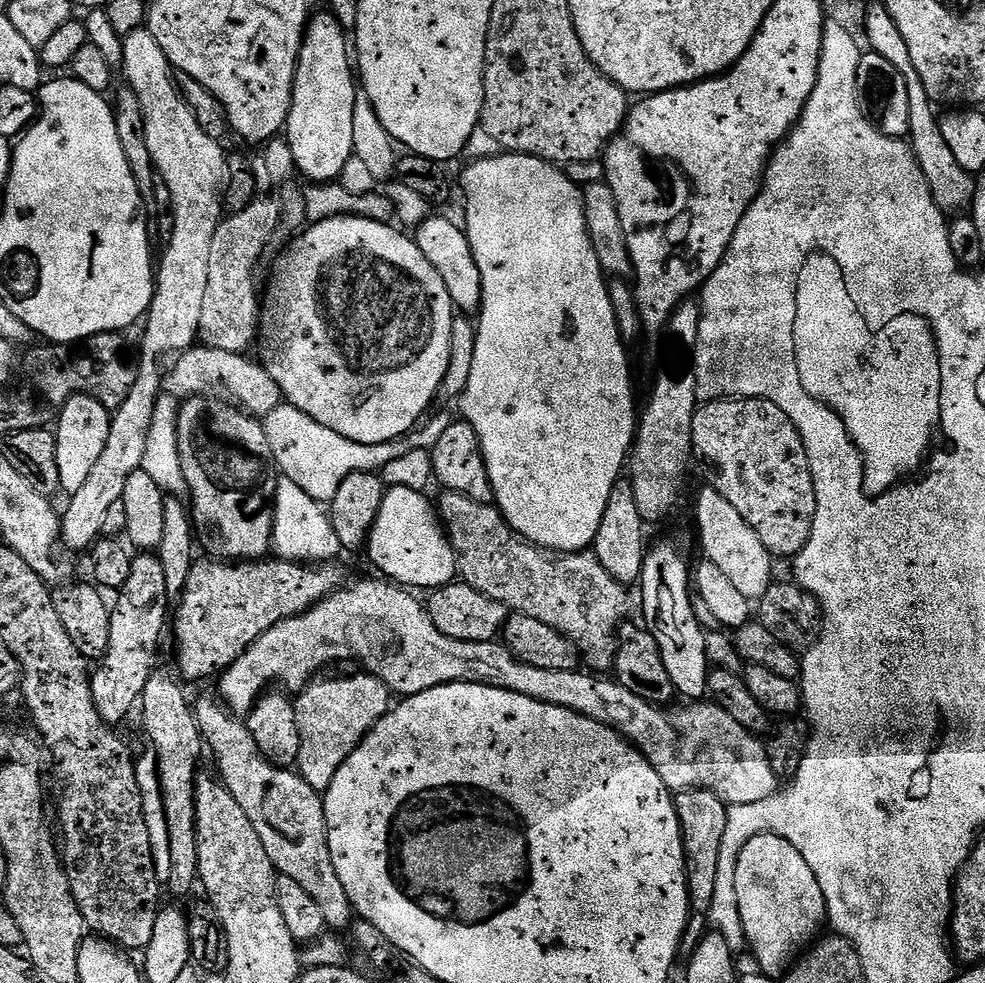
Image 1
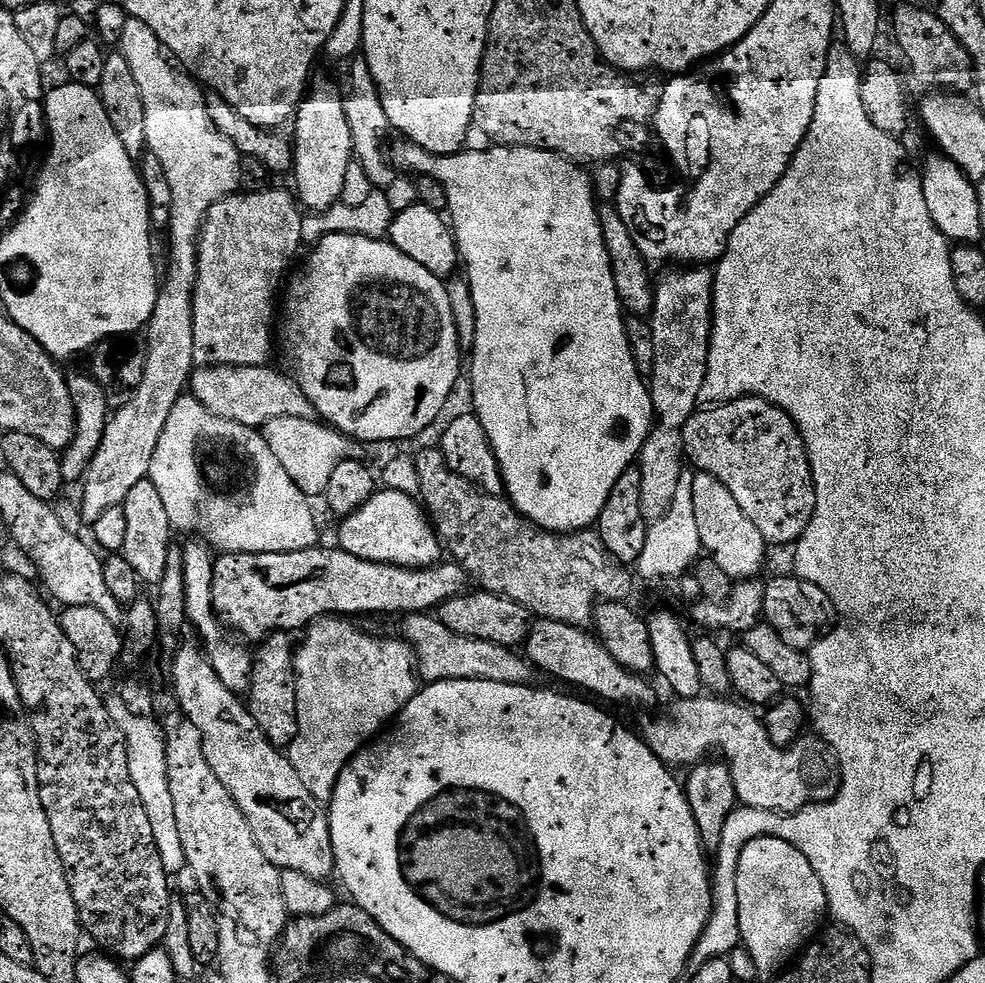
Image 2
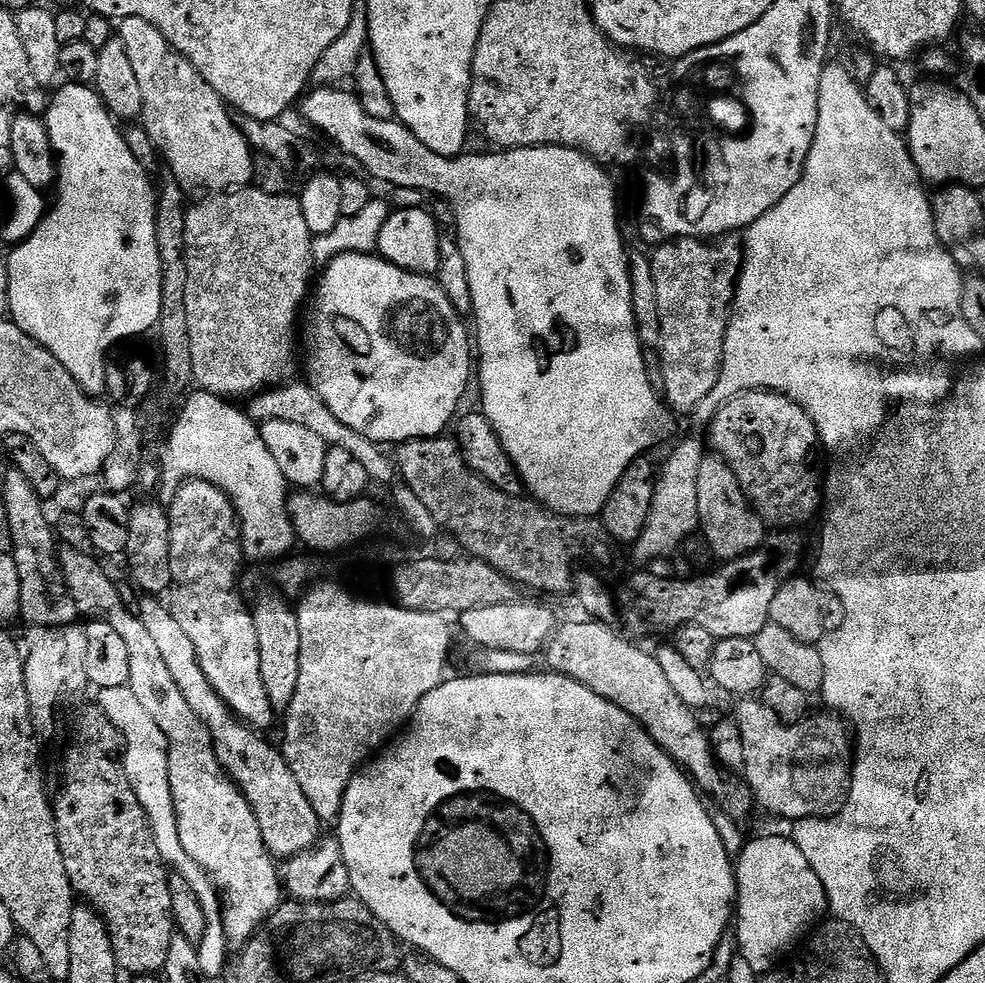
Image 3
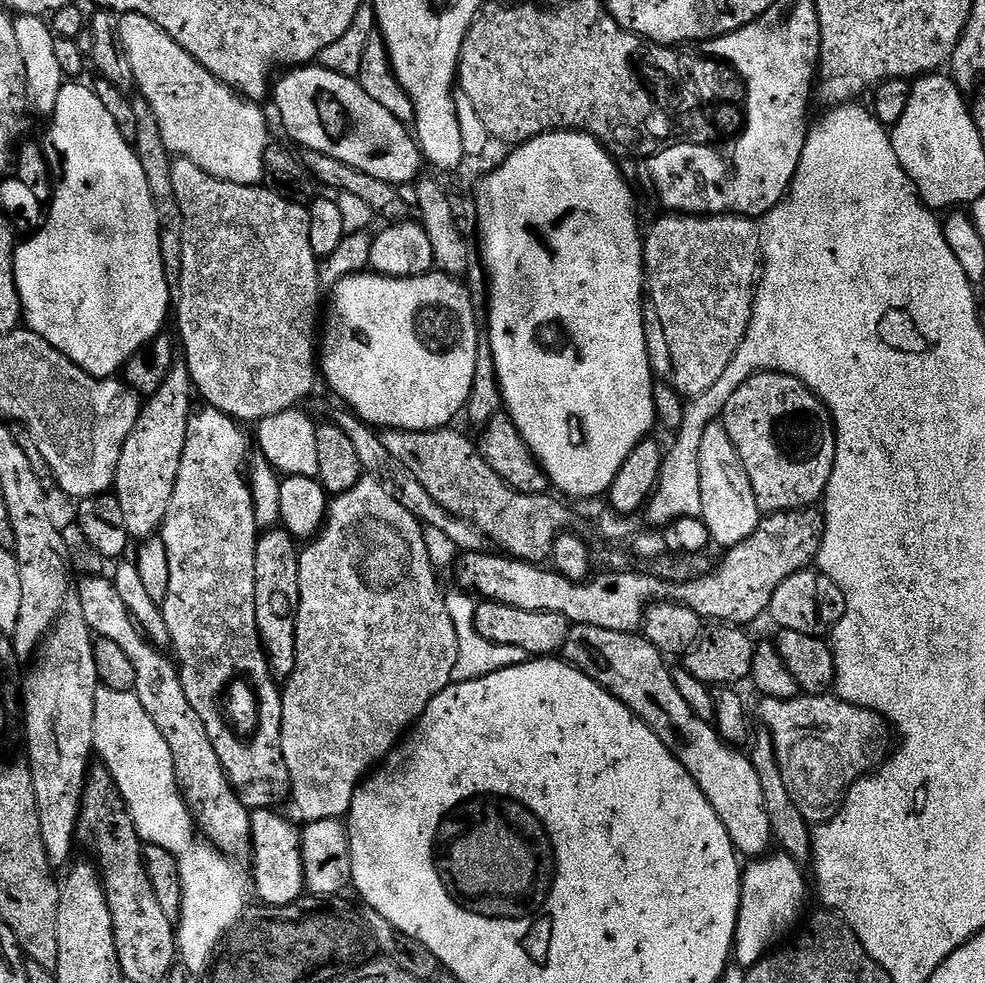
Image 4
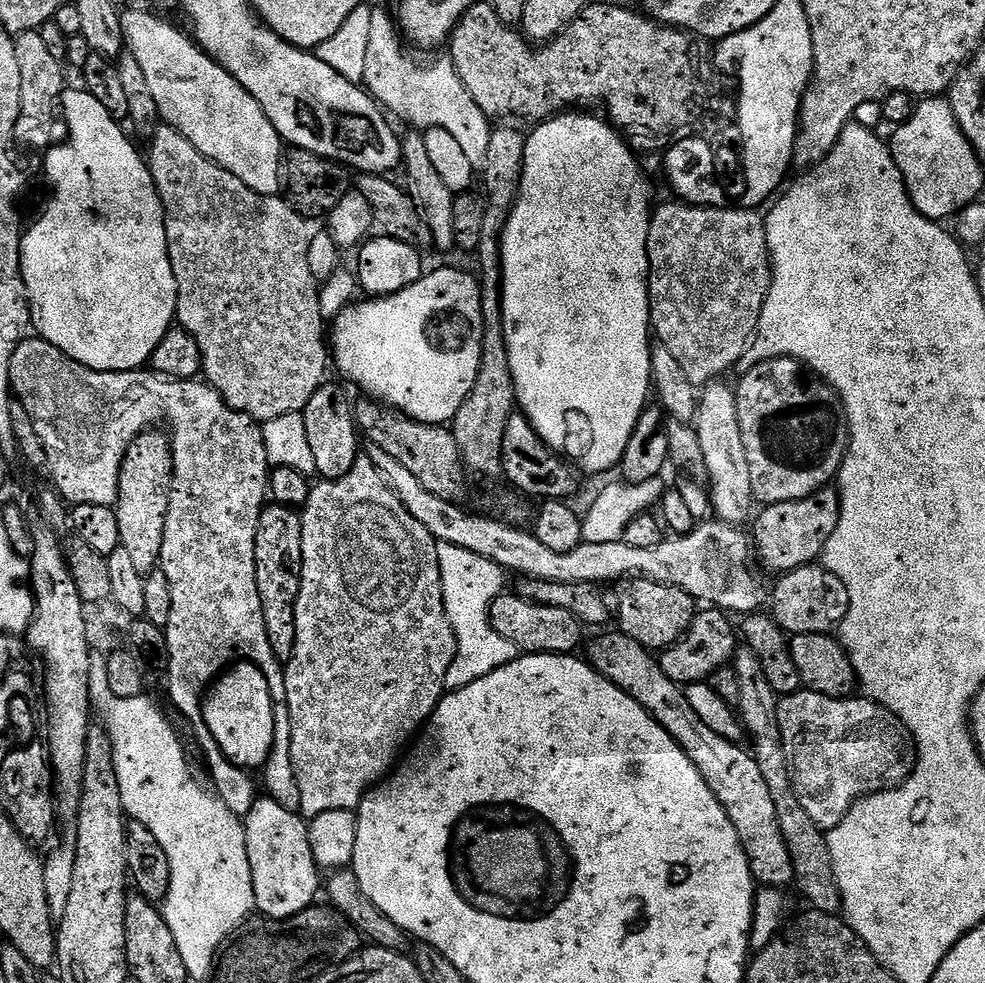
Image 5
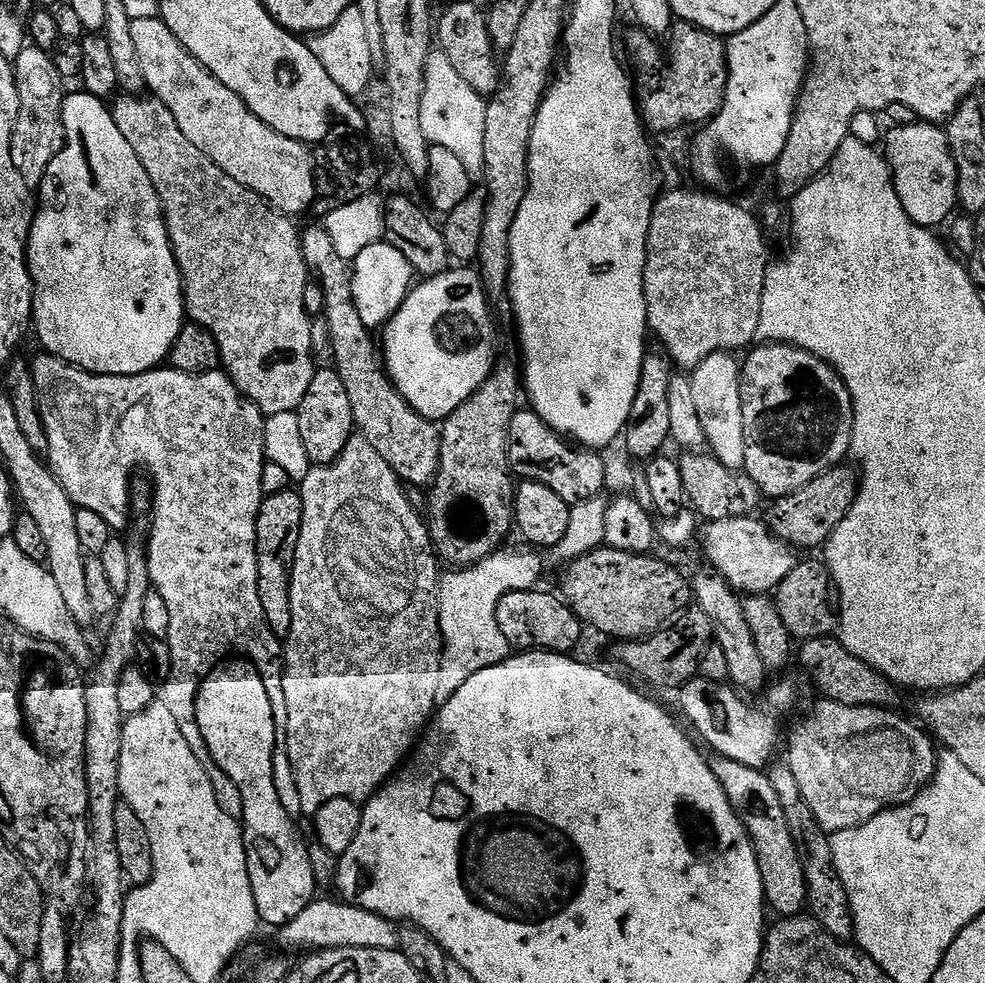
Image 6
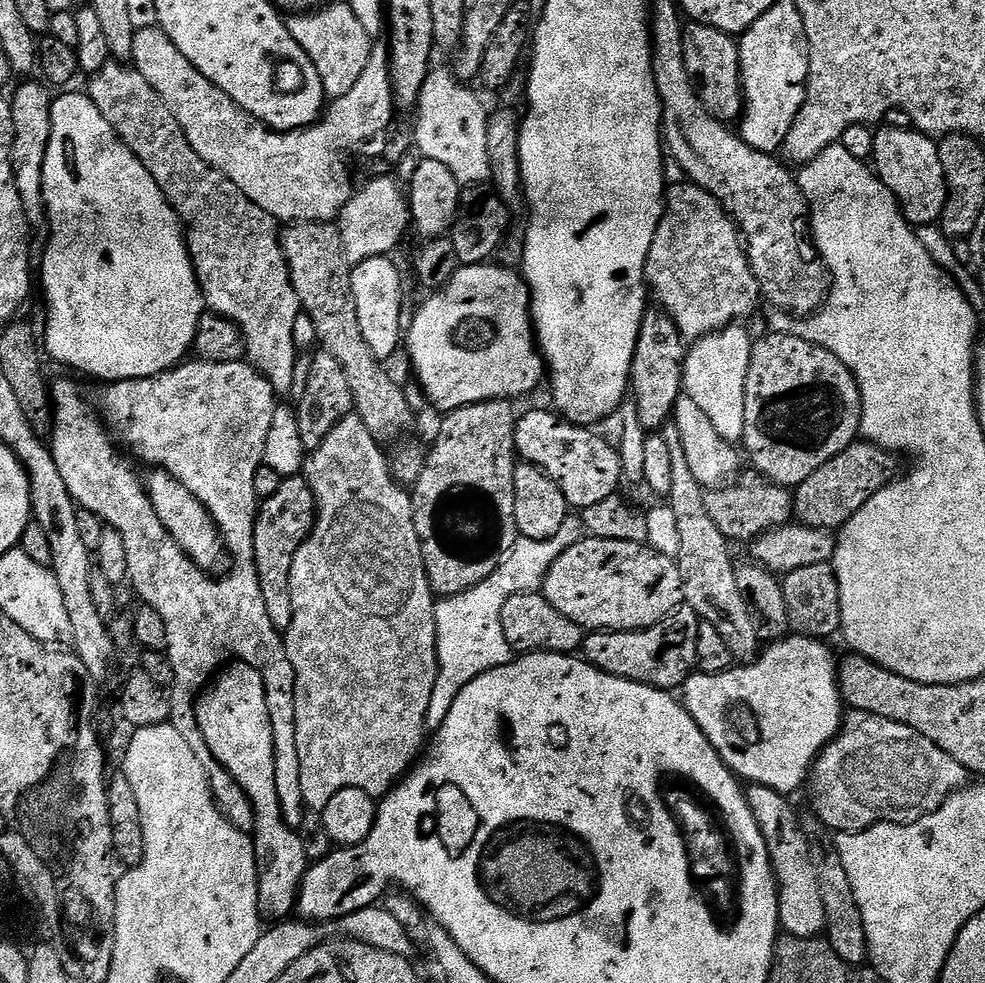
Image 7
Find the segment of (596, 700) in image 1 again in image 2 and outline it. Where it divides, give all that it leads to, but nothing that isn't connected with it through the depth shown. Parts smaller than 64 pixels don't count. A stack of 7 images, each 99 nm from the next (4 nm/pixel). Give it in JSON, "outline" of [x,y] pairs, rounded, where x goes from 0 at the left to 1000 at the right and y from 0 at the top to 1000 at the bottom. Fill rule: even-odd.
{"outline":[[[414,625],[409,631],[409,650],[418,656],[424,672],[425,687],[431,693],[496,692],[511,696],[541,695],[542,681],[527,662],[511,659],[502,653],[489,653],[485,649],[469,649],[461,645],[461,641],[453,641],[453,637],[449,637],[446,629],[439,625]],[[712,706],[699,712],[687,711],[685,715],[678,728],[662,728],[655,734],[652,751],[656,759],[679,779],[702,779],[726,769],[733,771],[743,784],[747,812],[754,821],[803,828],[821,818],[840,818],[853,806],[853,773],[845,766],[845,760],[827,748],[817,748],[800,761],[791,761],[782,753],[775,731],[768,729],[762,719],[746,711]]]}

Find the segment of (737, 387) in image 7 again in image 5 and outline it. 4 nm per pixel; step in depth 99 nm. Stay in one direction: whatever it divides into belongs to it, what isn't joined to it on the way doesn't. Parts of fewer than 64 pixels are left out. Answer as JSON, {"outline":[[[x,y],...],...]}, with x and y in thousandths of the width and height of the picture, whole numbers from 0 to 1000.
{"outline":[[[735,389],[714,392],[707,412],[705,436],[713,456],[714,479],[719,482],[719,488],[723,491],[721,508],[726,528],[751,535],[754,534],[755,528],[756,530],[760,528],[765,517],[761,494],[761,474],[757,470],[757,454],[753,454],[753,439],[749,437],[746,398],[731,390]]]}

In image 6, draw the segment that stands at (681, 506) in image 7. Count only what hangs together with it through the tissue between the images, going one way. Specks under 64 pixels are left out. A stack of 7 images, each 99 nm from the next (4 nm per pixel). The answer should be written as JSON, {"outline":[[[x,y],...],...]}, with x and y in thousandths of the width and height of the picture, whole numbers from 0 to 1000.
{"outline":[[[722,580],[711,582],[707,587],[704,585],[701,597],[706,617],[712,619],[717,625],[717,629],[721,629],[726,654],[731,655],[734,663],[737,664],[739,681],[741,681],[739,692],[743,699],[755,706],[774,703],[776,691],[781,690],[782,683],[774,675],[773,666],[770,665],[769,654],[765,653],[761,636],[757,633],[754,624],[752,607],[732,586]]]}

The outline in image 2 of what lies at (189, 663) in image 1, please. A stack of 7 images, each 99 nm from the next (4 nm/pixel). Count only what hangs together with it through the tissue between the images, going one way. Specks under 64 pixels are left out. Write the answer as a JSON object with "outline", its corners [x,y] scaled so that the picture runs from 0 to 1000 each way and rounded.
{"outline":[[[322,555],[297,562],[271,562],[250,564],[228,562],[219,566],[217,576],[217,621],[223,634],[249,652],[263,653],[277,643],[304,644],[320,631],[338,625],[346,629],[365,627],[402,627],[407,625],[435,625],[446,620],[457,608],[476,601],[477,587],[473,579],[462,572],[448,572],[437,578],[405,578],[399,574],[376,572],[372,568],[359,568],[343,555]]]}

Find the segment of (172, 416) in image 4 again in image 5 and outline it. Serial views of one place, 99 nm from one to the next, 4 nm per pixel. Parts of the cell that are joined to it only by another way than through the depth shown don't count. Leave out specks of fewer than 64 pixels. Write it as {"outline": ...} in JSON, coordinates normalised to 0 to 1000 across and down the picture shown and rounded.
{"outline":[[[165,438],[140,442],[128,458],[120,486],[116,518],[120,529],[122,557],[128,560],[140,584],[148,587],[160,578],[171,516],[175,506],[175,450]]]}

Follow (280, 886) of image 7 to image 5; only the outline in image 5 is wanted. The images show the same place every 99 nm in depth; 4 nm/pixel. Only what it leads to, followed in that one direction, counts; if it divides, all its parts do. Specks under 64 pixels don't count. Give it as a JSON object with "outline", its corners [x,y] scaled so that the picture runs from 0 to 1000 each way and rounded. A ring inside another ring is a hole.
{"outline":[[[241,672],[235,677],[212,701],[206,713],[206,730],[212,750],[221,755],[223,763],[236,777],[249,783],[265,782],[276,765],[278,749],[277,716],[269,687],[252,672]],[[266,810],[246,835],[259,925],[269,935],[289,936],[318,923],[322,919],[321,910],[325,911],[327,907],[327,885],[319,877],[319,865],[315,865],[315,848],[310,831],[290,824],[273,810]]]}

